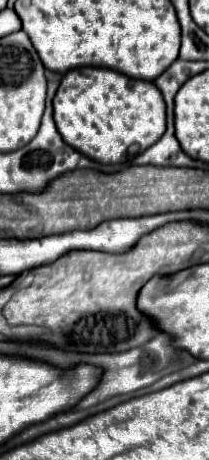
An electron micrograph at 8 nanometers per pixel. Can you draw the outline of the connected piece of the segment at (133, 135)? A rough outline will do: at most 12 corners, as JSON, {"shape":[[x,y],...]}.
{"shape":[[104,67],[62,77],[62,139],[102,165],[166,131],[150,81]]}

